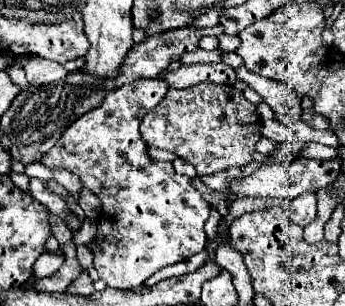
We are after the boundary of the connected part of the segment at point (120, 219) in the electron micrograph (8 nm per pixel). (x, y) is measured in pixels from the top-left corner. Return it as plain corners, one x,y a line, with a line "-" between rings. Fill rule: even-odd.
161,77
135,79
133,83
127,83
111,91
105,97
103,105
79,117
57,139
55,147
51,147
51,151
47,151
41,157
41,163
45,163
51,169
65,169
77,175
83,187
89,189
93,195
97,195
97,199
101,201
101,211
105,215
97,217
97,233
91,239
91,247
95,251
95,269
109,287
117,287
117,289
139,287
155,271
189,259
191,255
199,253
205,245
203,225
211,213
209,203
199,195
199,191
193,187
189,177
175,173
171,163
155,163
149,157
147,145
143,143
143,137
139,133
143,115
147,115
147,111
151,111
157,103
161,103
167,91
169,91
169,83

